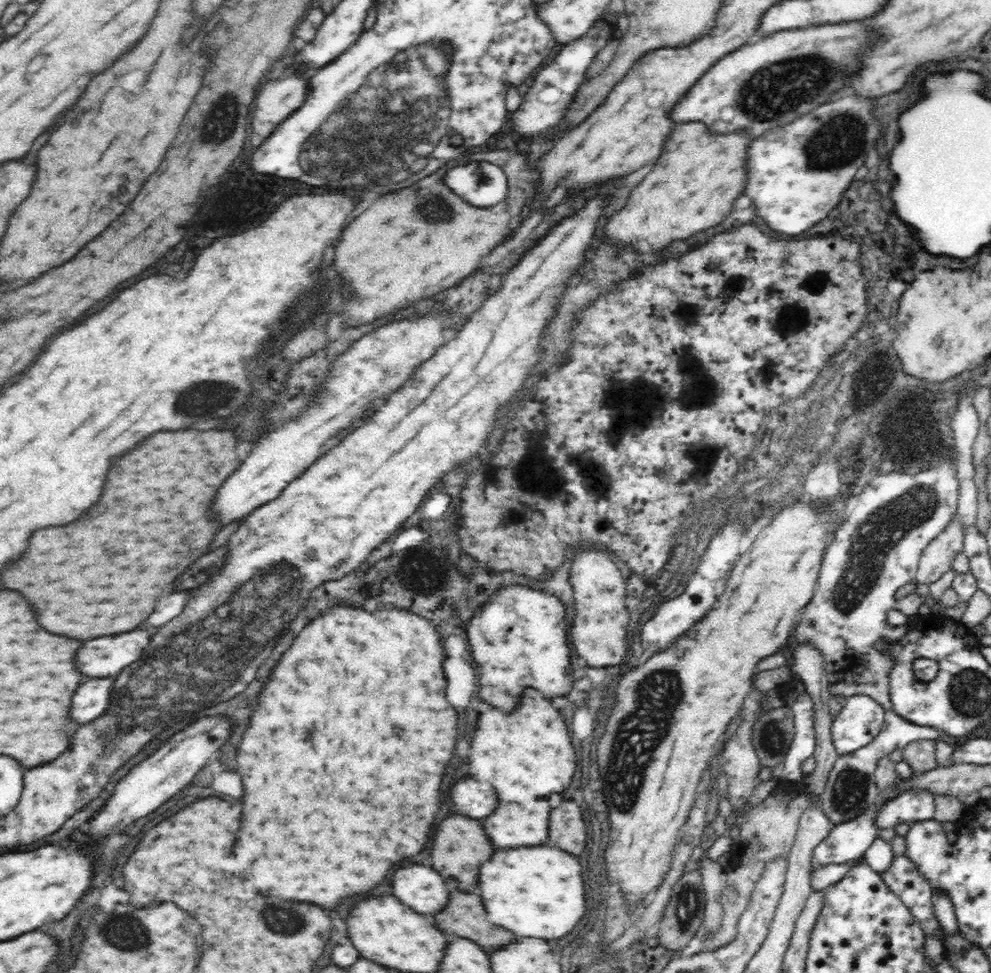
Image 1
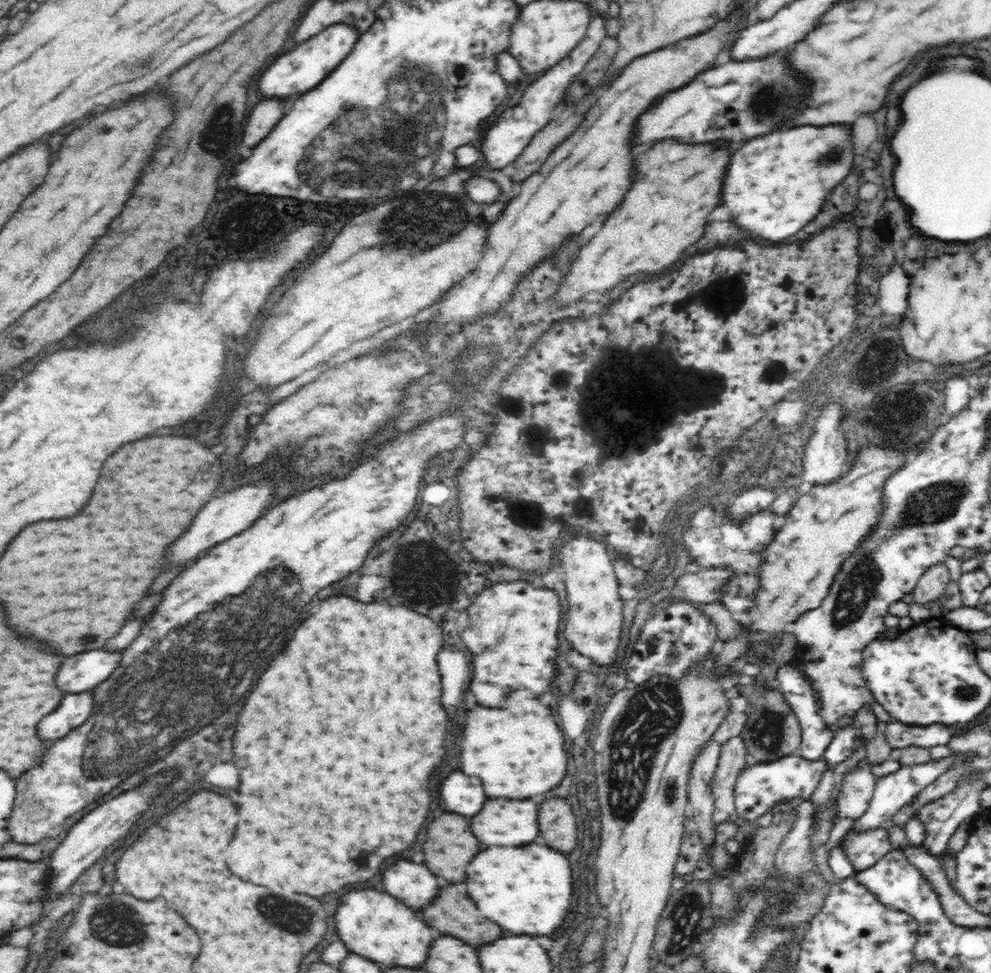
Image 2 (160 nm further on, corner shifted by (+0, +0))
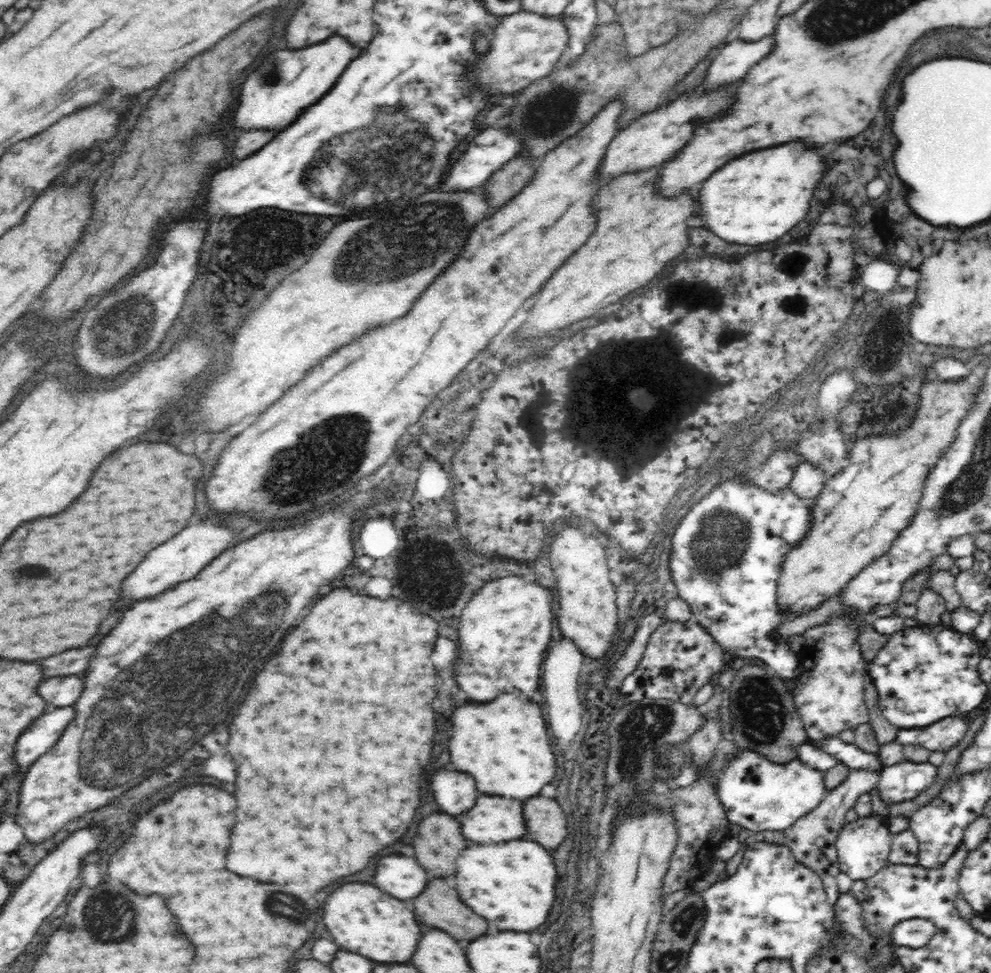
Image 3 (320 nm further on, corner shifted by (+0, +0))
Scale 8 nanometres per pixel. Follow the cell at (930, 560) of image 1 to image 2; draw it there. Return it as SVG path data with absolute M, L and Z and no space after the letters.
M945 565L931 566L918 580L913 590L914 603L925 606L939 601L950 582L950 572Z

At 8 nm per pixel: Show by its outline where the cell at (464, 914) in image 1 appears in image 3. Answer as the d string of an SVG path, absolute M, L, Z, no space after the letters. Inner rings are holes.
M432 880L428 884L428 890L424 890L420 898L416 898L414 906L418 922L436 922L432 928L440 928L454 938L474 940L486 932L484 918L464 906L458 898L458 892L444 880ZM468 924L472 924L472 934L462 934Z

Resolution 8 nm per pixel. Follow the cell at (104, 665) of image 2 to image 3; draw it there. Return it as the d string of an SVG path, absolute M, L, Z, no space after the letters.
M83 674L44 680L44 698L52 704L50 709L74 704L84 689Z

